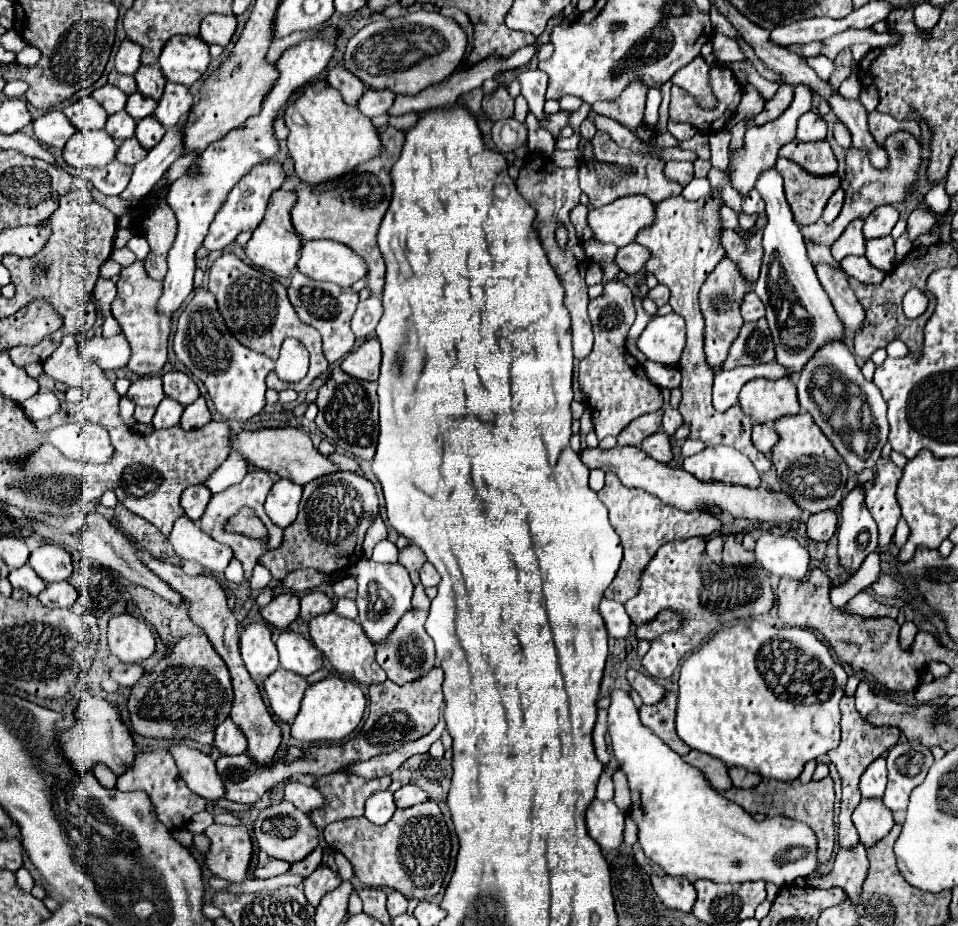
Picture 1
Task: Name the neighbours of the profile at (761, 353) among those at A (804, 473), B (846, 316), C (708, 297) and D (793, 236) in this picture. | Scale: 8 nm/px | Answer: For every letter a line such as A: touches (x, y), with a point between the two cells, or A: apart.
A: apart
B: apart
C: touches (731, 345)
D: touches (771, 338)

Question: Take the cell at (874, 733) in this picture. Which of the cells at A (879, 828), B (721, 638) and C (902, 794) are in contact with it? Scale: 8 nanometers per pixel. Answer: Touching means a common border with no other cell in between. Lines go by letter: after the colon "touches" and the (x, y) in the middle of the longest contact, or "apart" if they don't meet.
A: touches (853, 822)
B: touches (839, 725)
C: touches (891, 746)

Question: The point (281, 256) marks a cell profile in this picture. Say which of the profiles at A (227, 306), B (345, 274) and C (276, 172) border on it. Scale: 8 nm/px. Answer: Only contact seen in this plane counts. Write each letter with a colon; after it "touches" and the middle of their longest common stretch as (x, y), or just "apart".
A: touches (252, 265)
B: touches (299, 254)
C: touches (266, 208)

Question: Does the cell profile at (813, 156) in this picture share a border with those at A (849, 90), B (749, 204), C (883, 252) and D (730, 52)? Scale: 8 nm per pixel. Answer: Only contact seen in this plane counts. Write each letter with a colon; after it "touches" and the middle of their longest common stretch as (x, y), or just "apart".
A: apart
B: apart
C: apart
D: apart

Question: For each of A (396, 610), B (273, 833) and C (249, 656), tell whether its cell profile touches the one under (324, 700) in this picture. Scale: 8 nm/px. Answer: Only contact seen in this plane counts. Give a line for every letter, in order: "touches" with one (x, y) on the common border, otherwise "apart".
A: apart
B: apart
C: apart

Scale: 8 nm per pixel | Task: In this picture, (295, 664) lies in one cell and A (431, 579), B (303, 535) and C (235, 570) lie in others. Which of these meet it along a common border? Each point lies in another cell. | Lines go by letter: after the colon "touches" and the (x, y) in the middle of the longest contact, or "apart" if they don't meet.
A: apart
B: apart
C: apart

